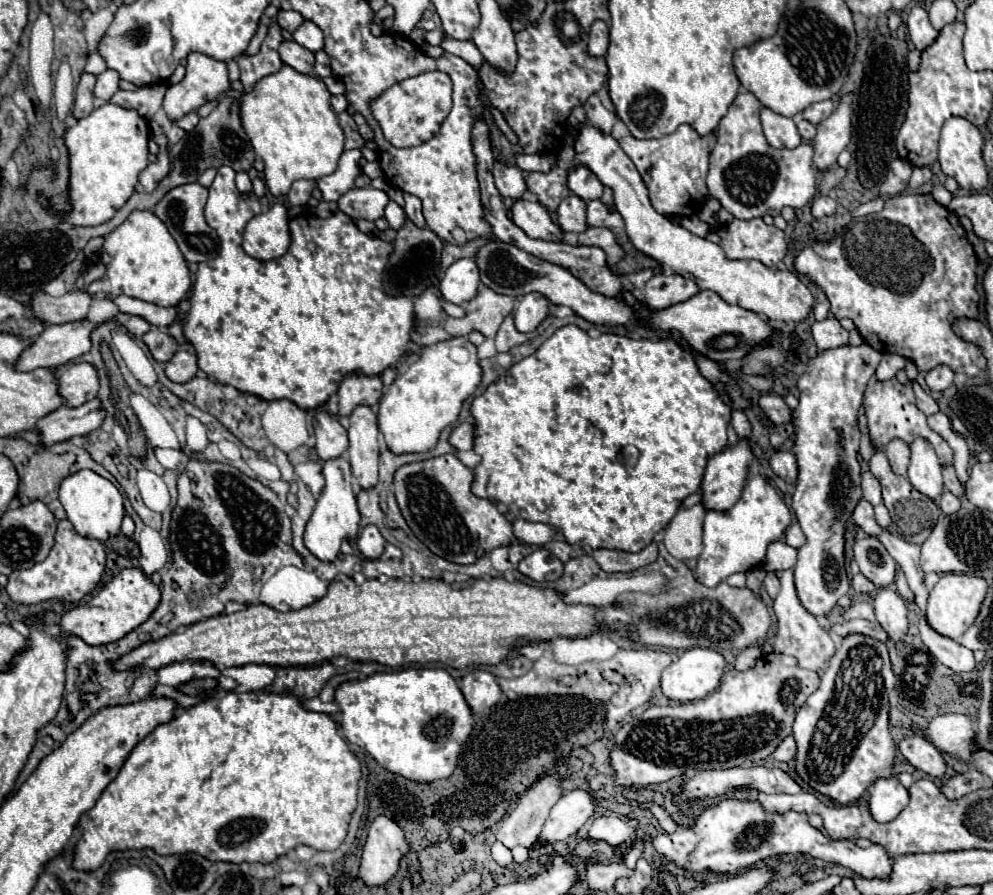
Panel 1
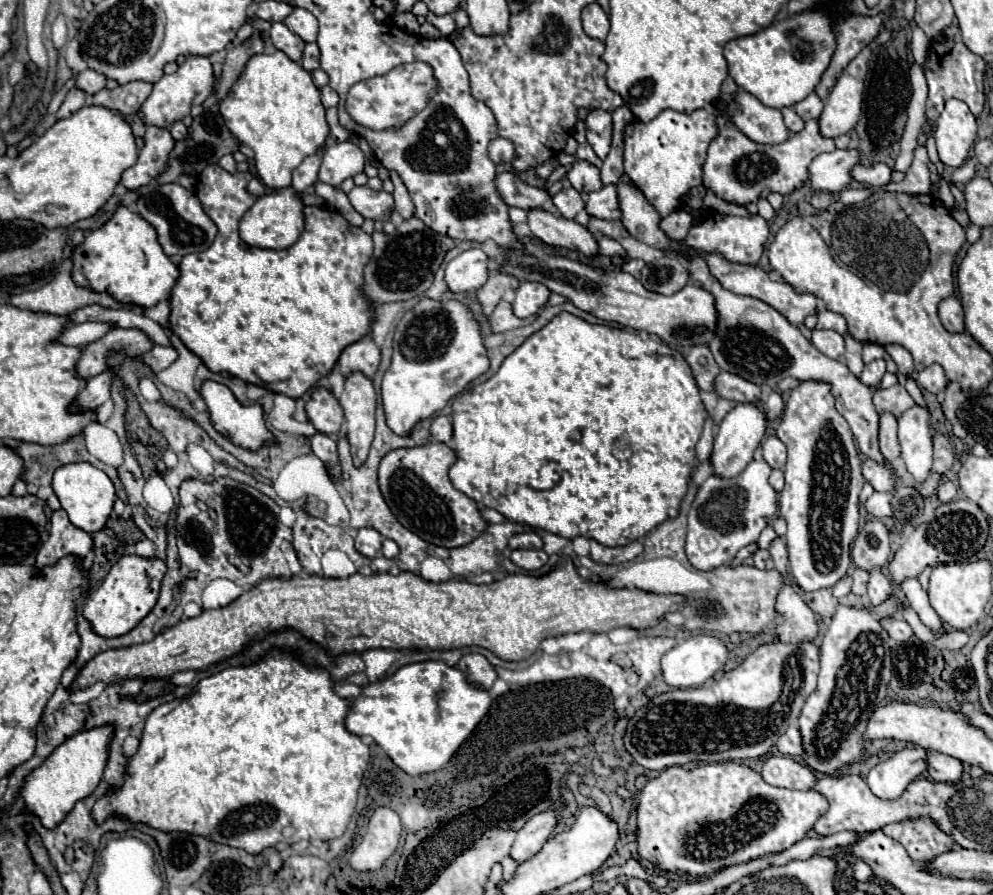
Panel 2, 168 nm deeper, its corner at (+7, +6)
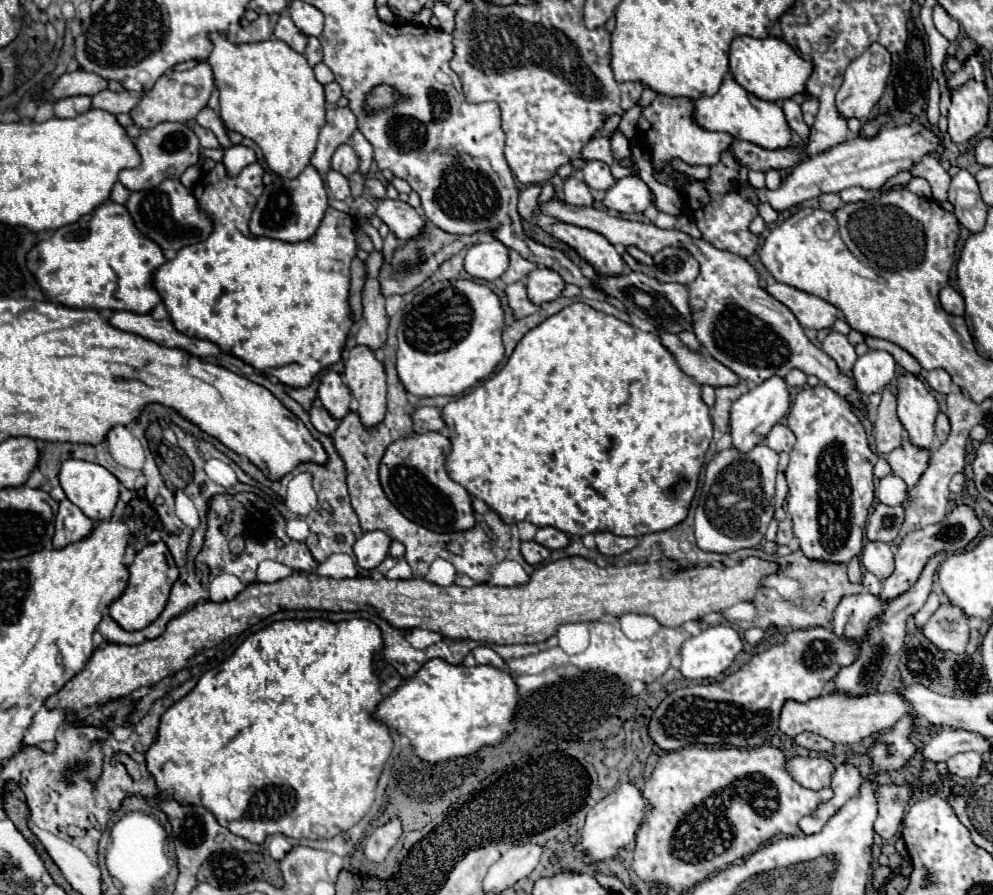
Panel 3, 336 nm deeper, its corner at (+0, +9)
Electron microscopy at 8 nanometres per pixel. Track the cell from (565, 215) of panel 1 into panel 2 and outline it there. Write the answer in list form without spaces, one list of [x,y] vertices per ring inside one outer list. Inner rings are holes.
[[[564,187],[560,193],[556,193],[552,197],[556,211],[564,217],[564,219],[574,219],[576,213],[580,213],[584,209],[584,201],[580,197],[580,193],[574,187]]]

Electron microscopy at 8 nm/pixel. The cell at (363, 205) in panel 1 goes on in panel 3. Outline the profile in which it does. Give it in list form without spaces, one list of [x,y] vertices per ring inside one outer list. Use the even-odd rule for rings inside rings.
[[[389,198],[379,200],[375,214],[403,242],[421,236],[425,224],[427,224],[427,220],[423,220],[421,214],[413,206],[401,202],[401,200],[389,200]]]

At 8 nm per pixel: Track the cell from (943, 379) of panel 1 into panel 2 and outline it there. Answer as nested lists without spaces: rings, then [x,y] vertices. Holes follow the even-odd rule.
[[[934,363],[934,365],[930,365],[930,367],[926,367],[926,369],[922,369],[922,371],[916,373],[916,383],[922,389],[930,391],[930,393],[938,393],[938,391],[942,391],[946,387],[948,379],[944,375],[944,369]]]

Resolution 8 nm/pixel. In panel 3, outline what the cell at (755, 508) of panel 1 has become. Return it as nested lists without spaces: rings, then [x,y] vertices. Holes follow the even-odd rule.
[[[757,444],[749,452],[737,452],[731,446],[713,456],[695,512],[695,538],[701,550],[729,554],[739,548],[753,548],[765,538],[765,530],[773,518],[771,500],[775,496],[777,464],[779,454],[763,444]]]

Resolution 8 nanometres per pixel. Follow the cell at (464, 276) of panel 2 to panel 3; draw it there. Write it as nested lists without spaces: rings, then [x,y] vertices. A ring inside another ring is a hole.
[[[497,238],[473,244],[465,256],[465,270],[471,276],[487,282],[501,278],[507,266],[509,266],[509,248],[501,244]]]

